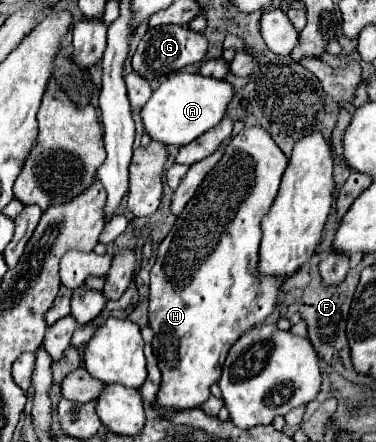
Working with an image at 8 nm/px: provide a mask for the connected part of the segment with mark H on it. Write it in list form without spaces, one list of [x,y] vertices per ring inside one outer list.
[[[261,127],[243,129],[237,137],[225,143],[223,159],[203,179],[195,197],[185,205],[167,237],[159,243],[157,261],[151,269],[149,293],[149,325],[155,333],[153,353],[163,373],[157,403],[165,409],[201,407],[209,399],[209,387],[219,381],[223,361],[231,345],[247,329],[263,323],[273,313],[283,295],[283,277],[267,277],[259,271],[261,217],[271,209],[281,177],[287,167],[287,157],[275,145],[271,135]]]

